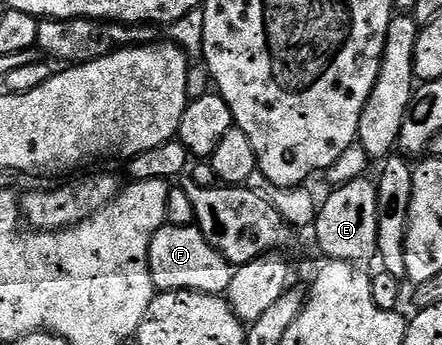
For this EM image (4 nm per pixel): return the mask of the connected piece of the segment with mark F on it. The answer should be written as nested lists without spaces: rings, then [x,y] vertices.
[[[195,226],[186,228],[162,227],[154,234],[154,238],[150,242],[150,274],[152,275],[152,286],[153,289],[159,290],[160,292],[210,292],[213,294],[224,294],[227,293],[230,282],[232,281],[233,271],[233,265],[228,264],[226,258],[222,258],[222,254],[218,254],[218,250],[214,250],[214,246],[210,246],[210,242],[206,242],[206,238],[201,234],[200,229]]]

